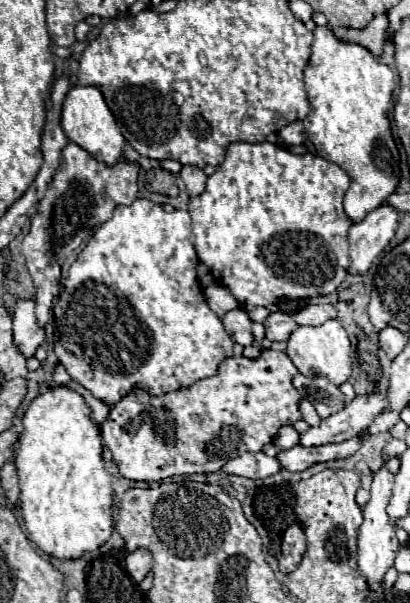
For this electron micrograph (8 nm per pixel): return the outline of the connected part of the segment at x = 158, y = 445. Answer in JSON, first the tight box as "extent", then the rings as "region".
{"extent":[103,350,301,482],"region":[[[263,350],[261,356],[255,360],[249,360],[245,356],[225,358],[215,376],[203,378],[189,388],[181,388],[163,396],[149,396],[143,388],[135,388],[111,408],[107,420],[103,422],[103,444],[111,450],[119,474],[135,482],[159,482],[175,474],[217,472],[237,454],[261,452],[261,448],[275,438],[281,426],[301,420],[301,396],[291,384],[297,372],[299,370],[285,352]]]}

